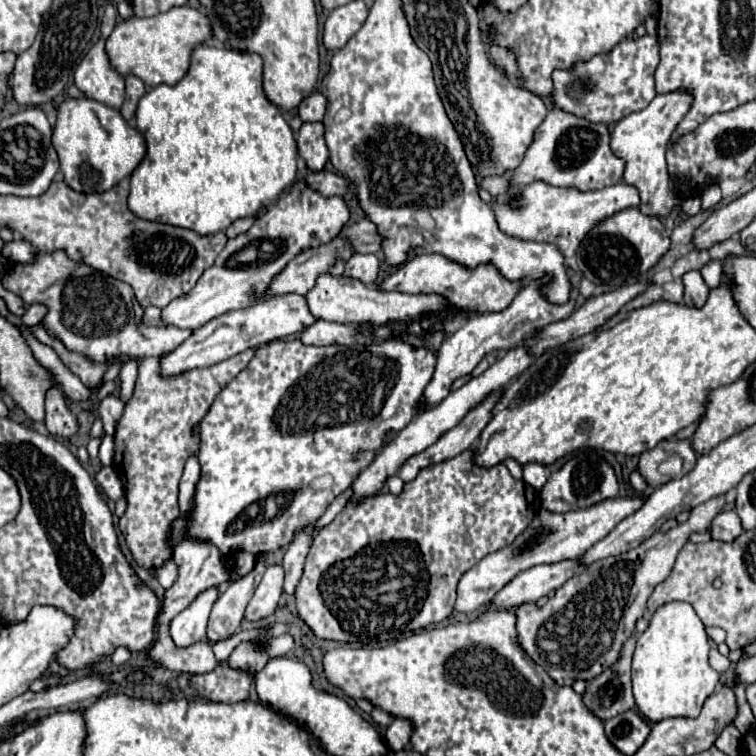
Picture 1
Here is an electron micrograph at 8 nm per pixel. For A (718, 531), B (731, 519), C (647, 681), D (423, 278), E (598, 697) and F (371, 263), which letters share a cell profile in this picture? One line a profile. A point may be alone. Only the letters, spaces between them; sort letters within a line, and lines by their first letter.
A B
C
D
E
F

